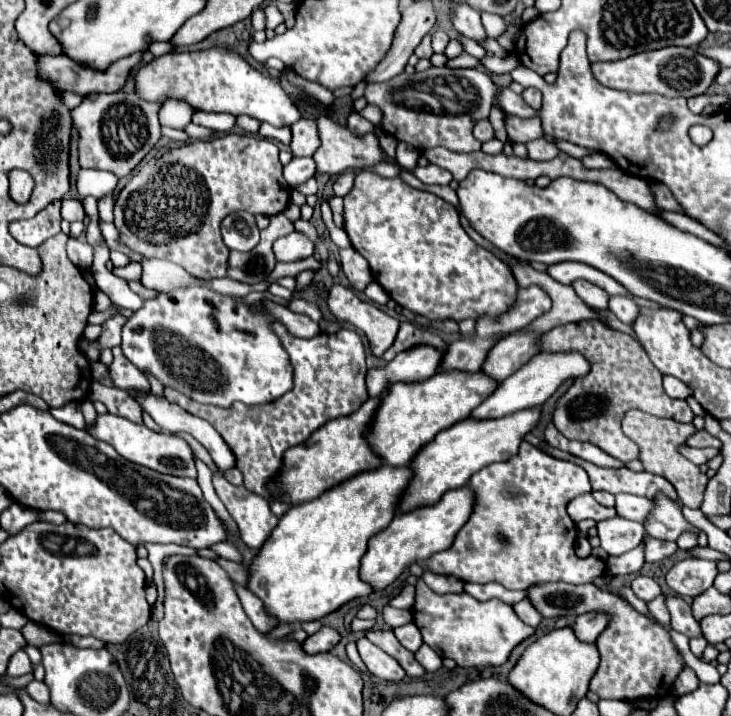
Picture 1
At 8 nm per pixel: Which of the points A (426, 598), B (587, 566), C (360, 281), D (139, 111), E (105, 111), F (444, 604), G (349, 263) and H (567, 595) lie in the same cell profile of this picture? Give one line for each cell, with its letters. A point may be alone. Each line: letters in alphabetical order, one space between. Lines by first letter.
A F
B
C G
D E
H

